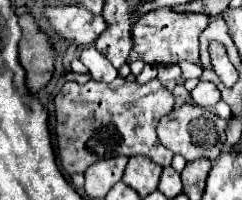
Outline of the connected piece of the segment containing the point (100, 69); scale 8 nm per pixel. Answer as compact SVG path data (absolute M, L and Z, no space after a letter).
M94 46L84 48L80 54L80 60L90 70L90 76L98 82L112 82L118 76L118 70Z

